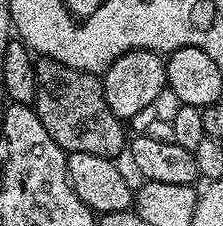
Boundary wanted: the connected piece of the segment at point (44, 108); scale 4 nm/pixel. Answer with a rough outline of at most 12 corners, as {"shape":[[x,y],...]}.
{"shape":[[35,59],[33,109],[67,152],[114,160],[123,121],[95,73]]}

